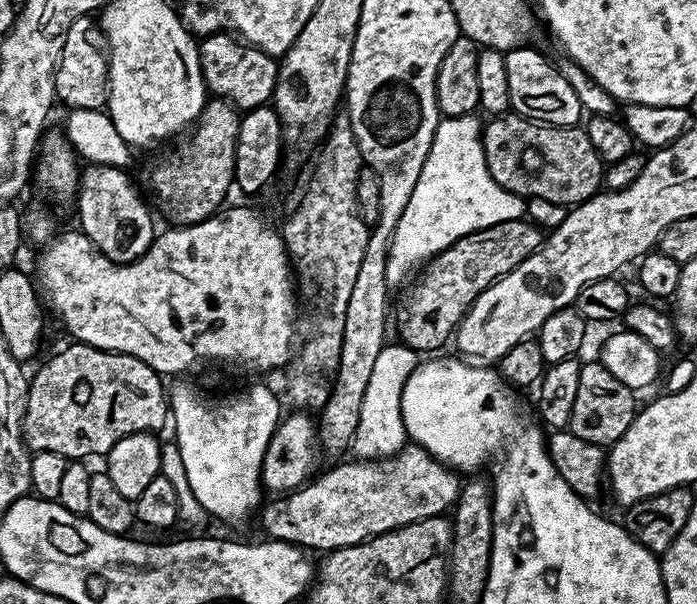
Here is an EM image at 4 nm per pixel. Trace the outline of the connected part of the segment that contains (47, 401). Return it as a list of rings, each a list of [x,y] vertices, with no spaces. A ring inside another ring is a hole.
[[[79,342],[69,343],[69,348],[64,348],[61,352],[56,352],[40,369],[30,376],[28,386],[28,402],[26,404],[26,418],[24,419],[24,440],[28,444],[29,449],[33,453],[53,452],[54,454],[62,454],[69,458],[84,458],[80,456],[102,456],[107,457],[112,447],[123,436],[130,435],[133,432],[159,433],[159,428],[169,423],[170,420],[170,396],[166,391],[166,384],[162,381],[161,373],[155,372],[150,366],[146,366],[146,362],[142,362],[138,358],[134,358],[130,354],[122,354],[121,352],[107,352],[101,348],[95,348],[89,344]]]

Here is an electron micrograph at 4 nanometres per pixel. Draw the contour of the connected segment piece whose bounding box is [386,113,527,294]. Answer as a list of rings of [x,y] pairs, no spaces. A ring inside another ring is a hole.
[[[475,113],[470,115],[447,116],[441,119],[435,130],[434,140],[430,152],[423,163],[418,176],[418,183],[410,196],[406,209],[398,218],[394,234],[391,236],[386,262],[386,284],[391,293],[397,294],[407,291],[415,281],[416,273],[444,249],[448,249],[454,242],[465,237],[466,234],[476,233],[478,230],[489,229],[500,222],[523,219],[527,213],[525,197],[513,194],[505,187],[498,185],[490,174],[486,164],[483,141],[483,123]]]

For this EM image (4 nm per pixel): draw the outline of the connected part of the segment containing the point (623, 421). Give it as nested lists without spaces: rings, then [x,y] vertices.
[[[598,362],[581,363],[578,374],[578,394],[574,398],[574,410],[568,423],[567,431],[578,434],[578,438],[586,438],[586,442],[594,442],[601,446],[610,446],[630,426],[638,411],[637,393],[630,386],[618,382],[606,366]]]

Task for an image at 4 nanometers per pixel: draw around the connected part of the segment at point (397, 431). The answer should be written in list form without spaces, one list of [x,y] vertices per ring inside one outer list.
[[[403,342],[392,343],[385,343],[378,354],[370,382],[366,382],[366,394],[362,394],[362,410],[358,414],[358,430],[352,440],[351,451],[365,460],[395,456],[406,444],[408,431],[402,418],[402,390],[406,386],[406,378],[410,378],[417,366],[418,353]]]

